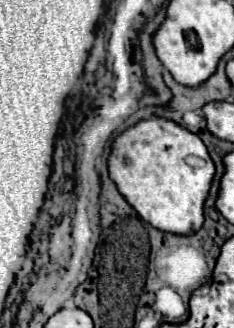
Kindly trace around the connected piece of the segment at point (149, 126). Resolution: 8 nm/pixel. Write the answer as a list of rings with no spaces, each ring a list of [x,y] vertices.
[[[162,117],[140,121],[112,143],[108,171],[126,201],[152,227],[176,235],[192,235],[202,227],[204,201],[210,193],[216,167],[196,133]]]

